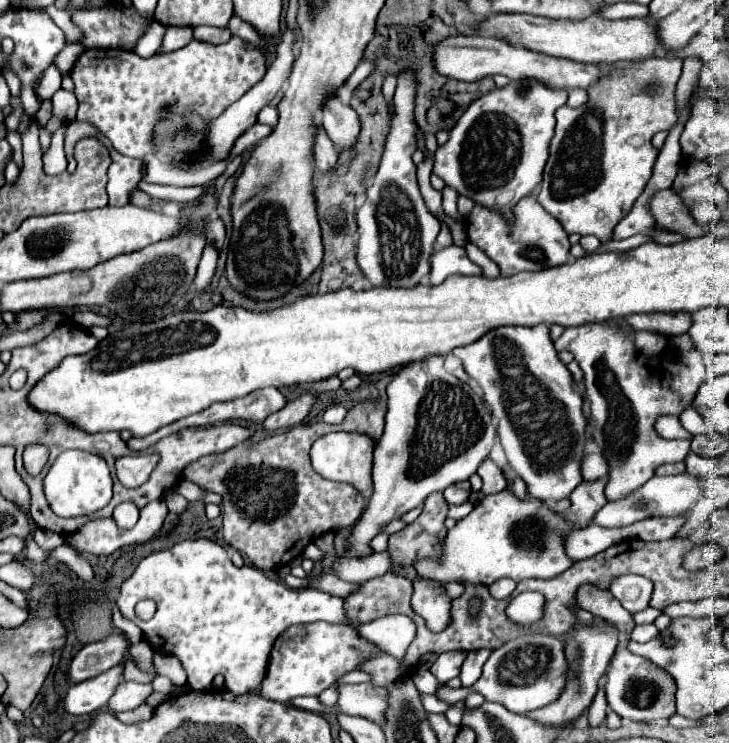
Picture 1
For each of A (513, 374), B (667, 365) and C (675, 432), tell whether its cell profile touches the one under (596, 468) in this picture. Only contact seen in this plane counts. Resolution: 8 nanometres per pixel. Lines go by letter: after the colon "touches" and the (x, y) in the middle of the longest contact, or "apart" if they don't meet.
A: touches (580, 468)
B: touches (606, 463)
C: apart

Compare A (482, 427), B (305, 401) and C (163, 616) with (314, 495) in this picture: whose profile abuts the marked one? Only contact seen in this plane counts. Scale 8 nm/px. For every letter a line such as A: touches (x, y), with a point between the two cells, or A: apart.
A: touches (383, 427)
B: touches (287, 427)
C: touches (259, 568)

